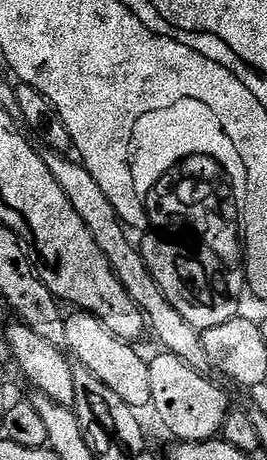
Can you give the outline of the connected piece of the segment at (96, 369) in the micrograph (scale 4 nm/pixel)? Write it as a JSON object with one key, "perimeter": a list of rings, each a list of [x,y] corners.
{"perimeter":[[[74,310],[71,313],[71,316],[69,313],[65,317],[66,325],[62,335],[65,351],[77,363],[92,370],[92,374],[96,374],[96,378],[100,378],[100,382],[104,382],[108,390],[113,390],[119,398],[124,398],[128,406],[136,410],[147,407],[152,398],[152,378],[148,378],[150,366],[147,357],[142,357],[131,341],[121,340],[116,334],[112,334],[112,330],[108,330],[108,326],[104,326],[104,322],[100,322],[100,318],[90,312]]]}

